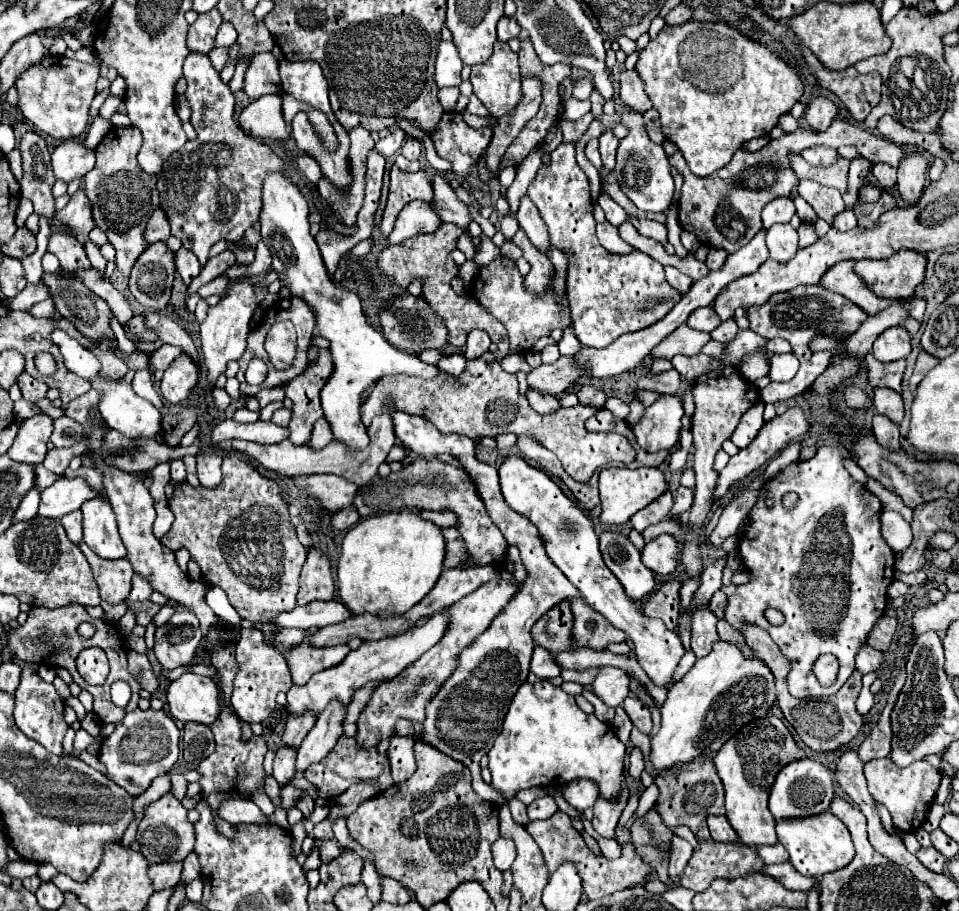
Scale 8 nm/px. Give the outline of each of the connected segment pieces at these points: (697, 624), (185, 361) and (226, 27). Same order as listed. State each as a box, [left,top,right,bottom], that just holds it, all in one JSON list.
[[692,606,718,658],[160,354,198,404],[216,24,236,46]]

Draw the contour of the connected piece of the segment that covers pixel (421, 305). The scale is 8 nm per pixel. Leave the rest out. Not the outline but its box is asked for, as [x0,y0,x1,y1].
[380,296,448,354]

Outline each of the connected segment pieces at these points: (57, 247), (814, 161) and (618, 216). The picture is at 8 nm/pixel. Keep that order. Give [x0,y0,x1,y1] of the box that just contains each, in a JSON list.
[[48,232,90,272],[802,146,837,166],[598,194,628,228]]

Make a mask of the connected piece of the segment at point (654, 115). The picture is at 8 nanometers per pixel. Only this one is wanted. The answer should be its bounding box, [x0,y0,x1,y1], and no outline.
[644,108,666,144]

